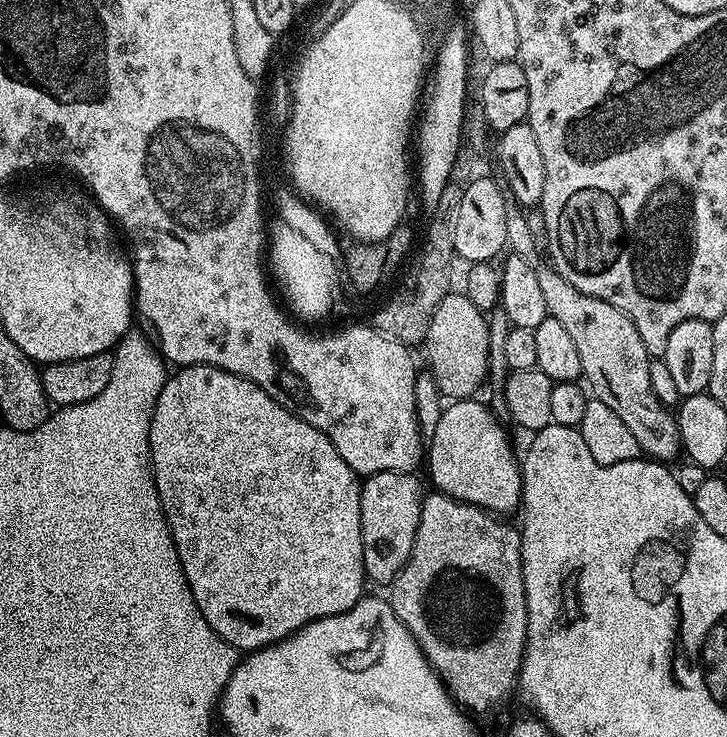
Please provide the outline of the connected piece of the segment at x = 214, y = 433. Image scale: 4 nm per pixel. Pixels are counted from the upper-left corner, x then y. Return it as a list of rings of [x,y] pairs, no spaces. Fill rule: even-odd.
[[[189,364],[177,372],[180,372],[177,376],[176,373],[169,375],[164,389],[156,399],[148,431],[148,454],[152,461],[152,477],[158,490],[160,509],[168,519],[168,529],[174,538],[174,546],[178,550],[190,594],[194,594],[194,602],[198,602],[202,618],[206,618],[208,625],[223,640],[230,642],[230,646],[249,653],[255,652],[257,648],[264,648],[267,644],[285,640],[311,620],[337,616],[350,610],[350,606],[357,604],[366,592],[360,517],[361,481],[352,468],[342,462],[342,454],[334,450],[334,442],[330,442],[330,438],[326,438],[322,430],[310,426],[289,408],[283,408],[274,398],[270,398],[270,394],[266,394],[266,390],[246,378],[209,364]]]

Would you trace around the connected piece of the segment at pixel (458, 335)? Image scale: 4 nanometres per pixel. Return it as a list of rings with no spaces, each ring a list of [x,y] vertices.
[[[465,294],[446,295],[433,310],[426,341],[427,367],[441,393],[453,401],[475,397],[488,372],[488,319]]]

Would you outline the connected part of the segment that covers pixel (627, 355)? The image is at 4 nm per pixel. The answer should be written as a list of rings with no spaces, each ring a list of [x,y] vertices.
[[[547,263],[544,264],[535,265],[542,299],[546,302],[549,316],[558,318],[559,324],[570,333],[570,339],[573,340],[574,347],[578,350],[578,358],[582,358],[582,376],[585,381],[588,379],[587,387],[589,389],[592,387],[596,391],[593,392],[595,399],[606,402],[606,406],[610,406],[610,410],[614,410],[614,414],[618,414],[618,418],[626,422],[630,434],[638,438],[638,446],[645,457],[657,462],[672,462],[668,460],[674,459],[676,455],[679,457],[682,452],[680,430],[669,405],[663,404],[654,394],[654,386],[650,386],[652,360],[642,342],[642,334],[638,334],[632,319],[622,310],[618,310],[618,306],[610,306],[610,302],[602,298],[582,294],[582,290],[570,286],[570,282],[566,282],[566,278],[562,278],[562,274],[558,274],[555,268]]]

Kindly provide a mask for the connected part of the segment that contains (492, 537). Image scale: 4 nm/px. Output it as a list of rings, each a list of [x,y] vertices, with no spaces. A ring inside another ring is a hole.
[[[429,491],[422,502],[414,550],[390,585],[396,617],[410,630],[422,654],[440,676],[448,693],[469,713],[488,712],[517,687],[528,641],[528,599],[522,574],[519,527],[473,504]]]

